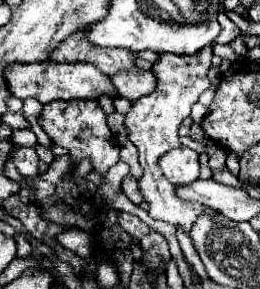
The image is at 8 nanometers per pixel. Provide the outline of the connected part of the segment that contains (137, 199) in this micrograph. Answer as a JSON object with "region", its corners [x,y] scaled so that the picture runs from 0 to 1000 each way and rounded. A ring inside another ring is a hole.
{"region":[[[485,609],[485,616],[477,616],[469,651],[477,651],[485,678],[492,678],[492,685],[500,685],[515,706],[554,699],[554,678],[546,678],[546,671],[538,671],[538,657],[531,657],[531,630],[523,630],[508,609]]]}

